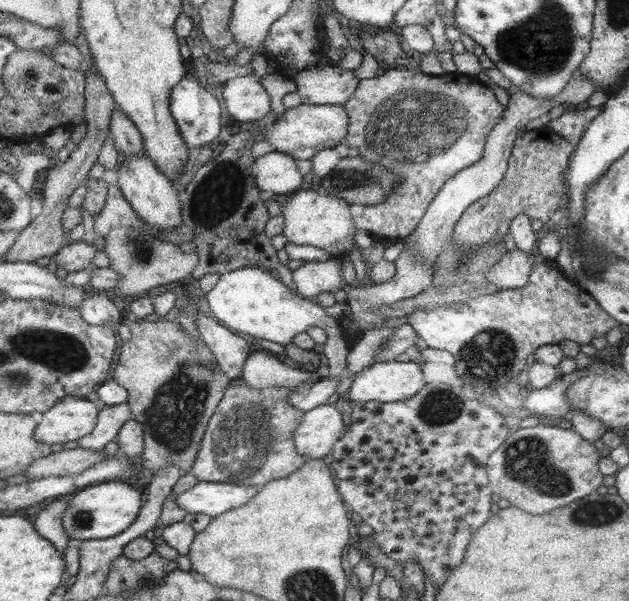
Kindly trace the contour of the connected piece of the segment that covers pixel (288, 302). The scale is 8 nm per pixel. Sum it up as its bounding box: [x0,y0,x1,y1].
[202,267,353,394]

